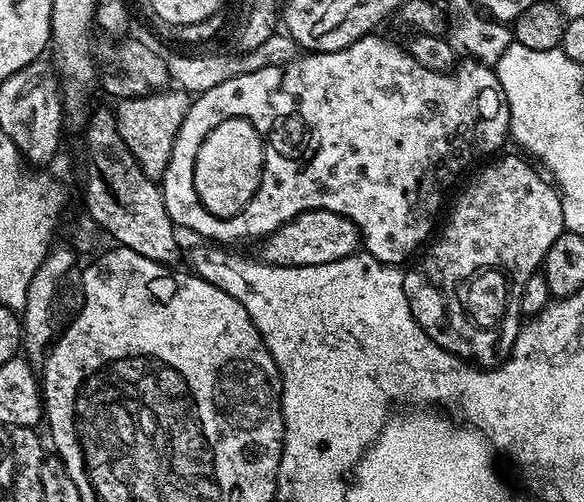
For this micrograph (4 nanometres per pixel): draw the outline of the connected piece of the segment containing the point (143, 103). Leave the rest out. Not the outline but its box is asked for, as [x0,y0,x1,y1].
[116,87,190,179]

